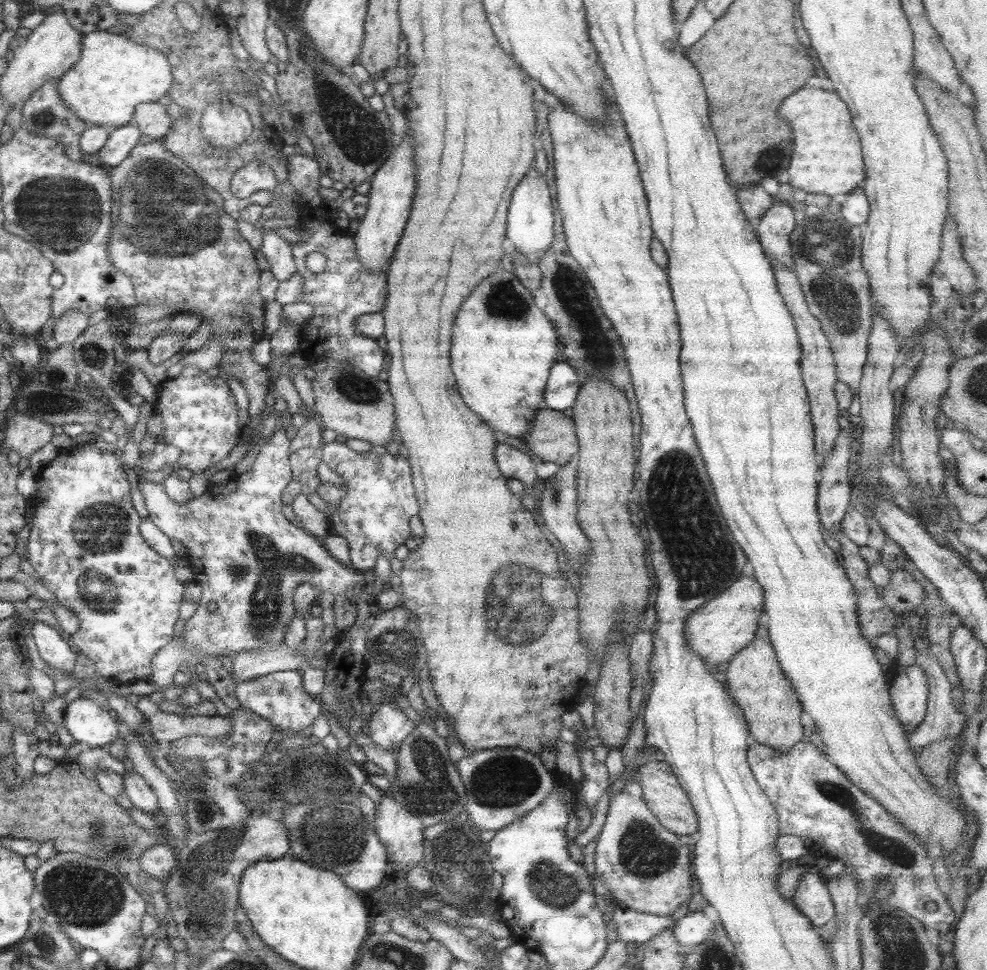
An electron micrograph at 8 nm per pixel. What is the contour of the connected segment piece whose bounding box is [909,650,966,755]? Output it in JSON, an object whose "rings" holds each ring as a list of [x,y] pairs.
{"rings":[[[921,650],[916,651],[916,664],[923,666],[926,671],[926,677],[928,677],[928,702],[926,716],[924,720],[912,731],[909,736],[909,742],[915,755],[919,754],[919,751],[924,749],[928,744],[939,742],[944,738],[954,738],[954,736],[961,736],[966,728],[966,721],[964,721],[964,715],[957,709],[954,699],[952,698],[952,685],[948,681],[946,673],[942,670],[940,663],[936,660],[936,656],[930,651],[923,652]]]}

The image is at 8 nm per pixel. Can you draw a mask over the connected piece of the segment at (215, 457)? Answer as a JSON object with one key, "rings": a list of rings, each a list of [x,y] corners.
{"rings":[[[187,365],[176,377],[164,380],[158,391],[154,408],[162,418],[164,442],[180,449],[178,466],[200,474],[229,456],[240,441],[240,423],[237,403],[223,375],[212,379],[206,371]]]}

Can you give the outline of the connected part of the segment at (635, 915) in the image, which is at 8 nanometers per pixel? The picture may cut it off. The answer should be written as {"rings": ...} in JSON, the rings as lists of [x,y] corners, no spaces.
{"rings":[[[617,907],[610,917],[616,925],[617,937],[625,943],[645,944],[660,934],[662,930],[672,927],[674,919],[670,916],[646,914],[637,910]]]}

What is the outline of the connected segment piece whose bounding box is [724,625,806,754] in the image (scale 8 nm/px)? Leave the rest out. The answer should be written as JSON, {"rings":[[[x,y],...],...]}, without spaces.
{"rings":[[[758,626],[752,642],[748,642],[748,646],[731,658],[726,678],[726,690],[744,713],[749,730],[749,745],[764,744],[776,753],[785,754],[792,746],[806,739],[800,723],[803,712],[800,700],[792,688],[792,682],[784,676],[778,664],[767,628]]]}

